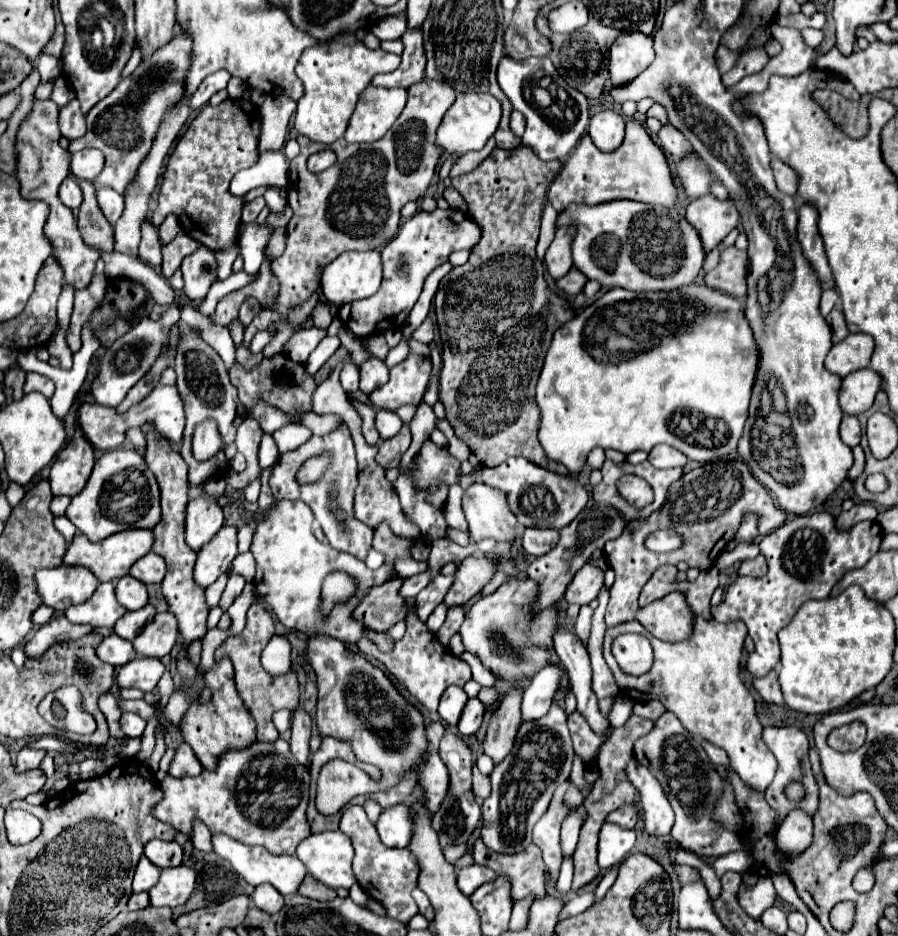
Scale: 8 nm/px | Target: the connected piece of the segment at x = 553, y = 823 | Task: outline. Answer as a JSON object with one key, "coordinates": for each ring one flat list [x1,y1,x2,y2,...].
{"coordinates":[[564,782,556,792,550,802,550,808,546,814,536,822,534,832,532,832,532,842,542,850,546,872,550,876,550,884,556,884,560,862,562,862,562,848,560,848,560,829,564,818,567,815,558,813,562,810,564,795,568,790,568,782]]}

